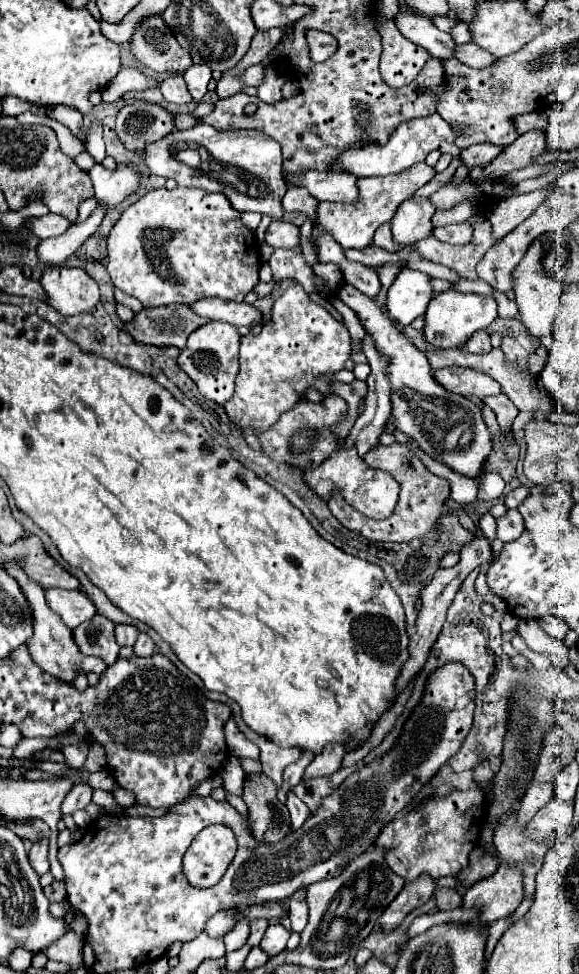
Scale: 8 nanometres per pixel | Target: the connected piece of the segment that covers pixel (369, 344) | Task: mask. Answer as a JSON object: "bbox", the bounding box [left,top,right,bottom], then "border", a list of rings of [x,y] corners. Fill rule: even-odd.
{"bbox":[349,335,391,457],"border":[[[365,335],[365,341],[363,341],[363,355],[367,357],[367,363],[371,365],[371,373],[365,381],[369,385],[369,393],[365,397],[365,411],[357,417],[353,429],[349,431],[349,433],[359,433],[355,439],[355,447],[359,449],[361,457],[377,445],[377,439],[383,433],[383,427],[389,419],[389,393],[391,393],[389,381],[385,377],[387,359],[377,353],[373,339],[369,335]]]}

